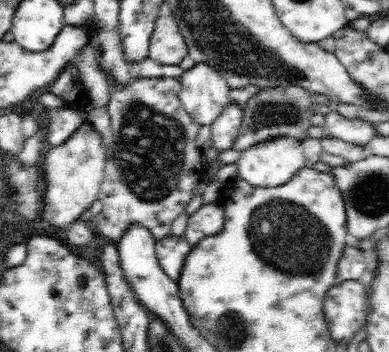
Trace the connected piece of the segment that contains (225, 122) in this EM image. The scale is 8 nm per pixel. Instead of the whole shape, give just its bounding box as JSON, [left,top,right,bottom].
[211,102,242,155]

